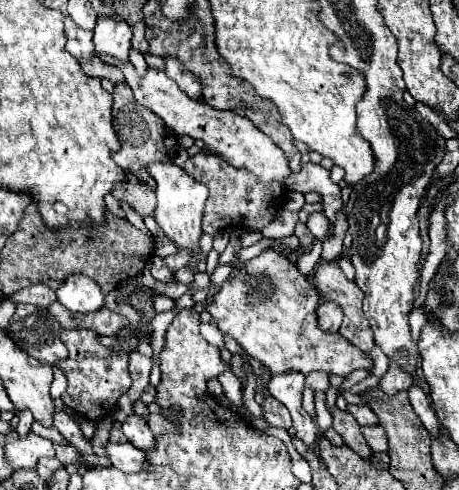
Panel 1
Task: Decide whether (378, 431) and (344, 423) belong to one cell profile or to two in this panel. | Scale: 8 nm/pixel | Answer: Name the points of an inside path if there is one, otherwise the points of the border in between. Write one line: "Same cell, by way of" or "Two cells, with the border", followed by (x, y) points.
Two cells, with the border (363, 429), (367, 443), (374, 448)

